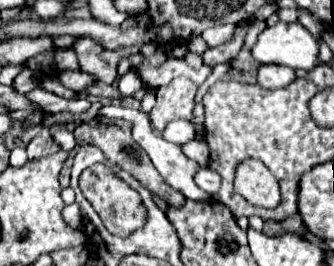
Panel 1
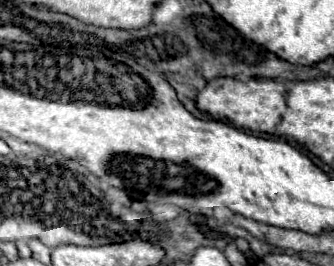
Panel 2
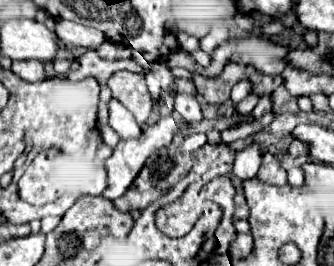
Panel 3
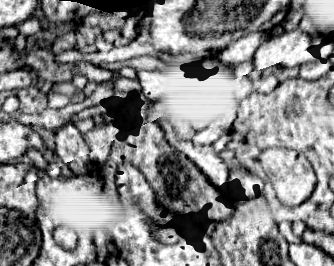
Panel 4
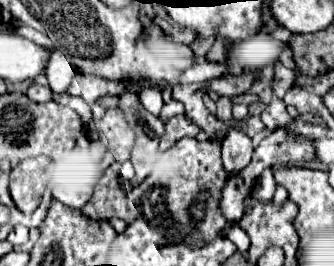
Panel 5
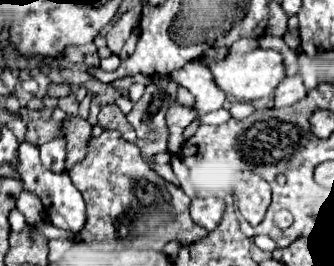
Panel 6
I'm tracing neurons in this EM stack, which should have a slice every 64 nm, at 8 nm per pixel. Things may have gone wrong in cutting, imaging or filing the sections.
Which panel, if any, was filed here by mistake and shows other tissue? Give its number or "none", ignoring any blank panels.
2

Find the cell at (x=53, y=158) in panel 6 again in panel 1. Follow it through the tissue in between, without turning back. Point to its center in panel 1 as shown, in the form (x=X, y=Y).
(x=64, y=139)

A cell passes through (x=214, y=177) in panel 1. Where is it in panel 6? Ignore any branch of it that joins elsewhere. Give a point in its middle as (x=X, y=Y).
(x=209, y=213)

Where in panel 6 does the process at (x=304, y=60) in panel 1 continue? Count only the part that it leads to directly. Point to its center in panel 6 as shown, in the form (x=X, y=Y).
(x=249, y=78)

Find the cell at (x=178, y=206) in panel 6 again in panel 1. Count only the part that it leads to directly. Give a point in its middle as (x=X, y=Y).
(x=112, y=135)

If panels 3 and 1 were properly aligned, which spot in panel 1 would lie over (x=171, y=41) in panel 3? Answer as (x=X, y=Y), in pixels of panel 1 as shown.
(x=148, y=20)

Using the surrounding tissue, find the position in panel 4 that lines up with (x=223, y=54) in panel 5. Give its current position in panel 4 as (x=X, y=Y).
(x=72, y=45)

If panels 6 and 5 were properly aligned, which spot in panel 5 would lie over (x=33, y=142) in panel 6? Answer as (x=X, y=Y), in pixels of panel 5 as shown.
(x=262, y=134)

